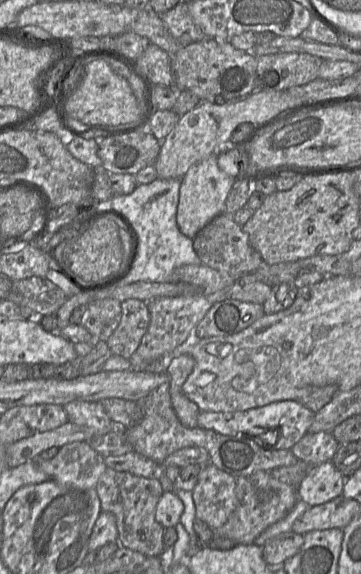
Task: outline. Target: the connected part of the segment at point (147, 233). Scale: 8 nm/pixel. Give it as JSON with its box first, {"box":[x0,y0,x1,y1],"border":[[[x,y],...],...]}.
{"box":[109,179,202,284],"border":[[[160,179],[138,185],[128,195],[114,195],[109,208],[124,214],[138,235],[138,253],[129,275],[119,284],[135,282],[179,282],[176,270],[184,265],[202,264],[193,249],[193,240],[183,235],[176,222],[181,179]]]}

